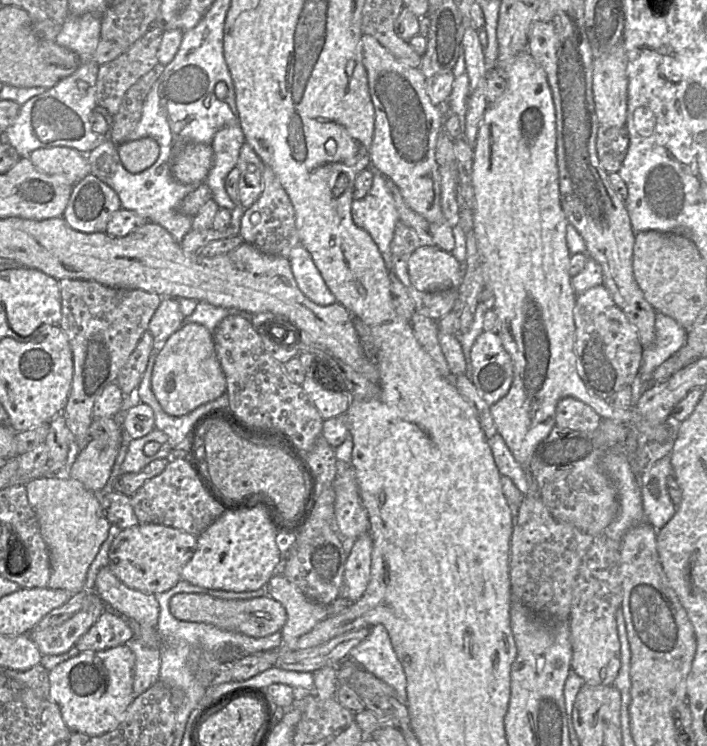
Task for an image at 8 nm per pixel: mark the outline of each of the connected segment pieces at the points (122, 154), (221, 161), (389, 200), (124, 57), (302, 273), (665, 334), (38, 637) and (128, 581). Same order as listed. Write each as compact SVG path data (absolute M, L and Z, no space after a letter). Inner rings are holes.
M150 137L124 141L117 146L121 163L132 173L141 173L151 167L159 156L159 144Z
M238 123L219 129L211 143L213 148L213 163L205 180L212 193L212 199L219 208L232 211L236 207L228 196L225 180L228 173L236 166L239 153L245 137Z
M374 173L372 186L366 196L353 200L351 214L353 222L370 234L386 268L393 272L391 242L399 215L386 177Z
M151 27L140 39L117 58L99 66L96 80L97 108L104 109L110 117L113 117L118 112L128 89L159 63L157 53L163 33L164 31L162 29Z
M295 246L289 255L291 270L301 292L311 301L328 306L337 302L326 285L311 254L302 246Z
M656 312L655 334L654 343L642 352L639 374L644 390L652 385L654 370L685 344L688 331L672 317Z
M91 591L86 597L86 605L67 621L61 625L45 629L36 629L34 627L27 635L35 643L41 655L63 654L75 646L77 640L94 625L106 609L107 606L100 596L95 591Z
M160 524L123 529L109 549L109 568L128 588L146 594L167 592L182 579L182 570L197 549L197 536Z

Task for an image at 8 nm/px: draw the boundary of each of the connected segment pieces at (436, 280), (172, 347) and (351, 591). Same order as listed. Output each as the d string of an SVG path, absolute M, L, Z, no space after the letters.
M423 246L411 255L408 273L413 285L422 292L458 289L463 280L463 264L452 253Z
M188 323L173 333L157 356L151 387L161 408L170 416L184 416L199 406L214 401L226 392L226 379L215 352L212 333L203 325Z
M370 532L360 535L347 558L342 598L357 602L365 593L372 572L373 539Z

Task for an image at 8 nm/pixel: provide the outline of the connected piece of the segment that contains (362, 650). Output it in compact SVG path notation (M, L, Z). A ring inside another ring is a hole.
M374 625L370 628L368 636L349 652L349 658L354 660L367 672L389 685L397 693L397 700L406 705L406 676L400 661L392 647L391 640L386 628Z

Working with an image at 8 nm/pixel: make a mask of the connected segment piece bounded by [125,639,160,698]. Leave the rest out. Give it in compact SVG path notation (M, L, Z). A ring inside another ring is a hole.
M136 639L125 644L129 646L135 656L133 675L135 698L159 680L160 654L159 650L148 648Z

